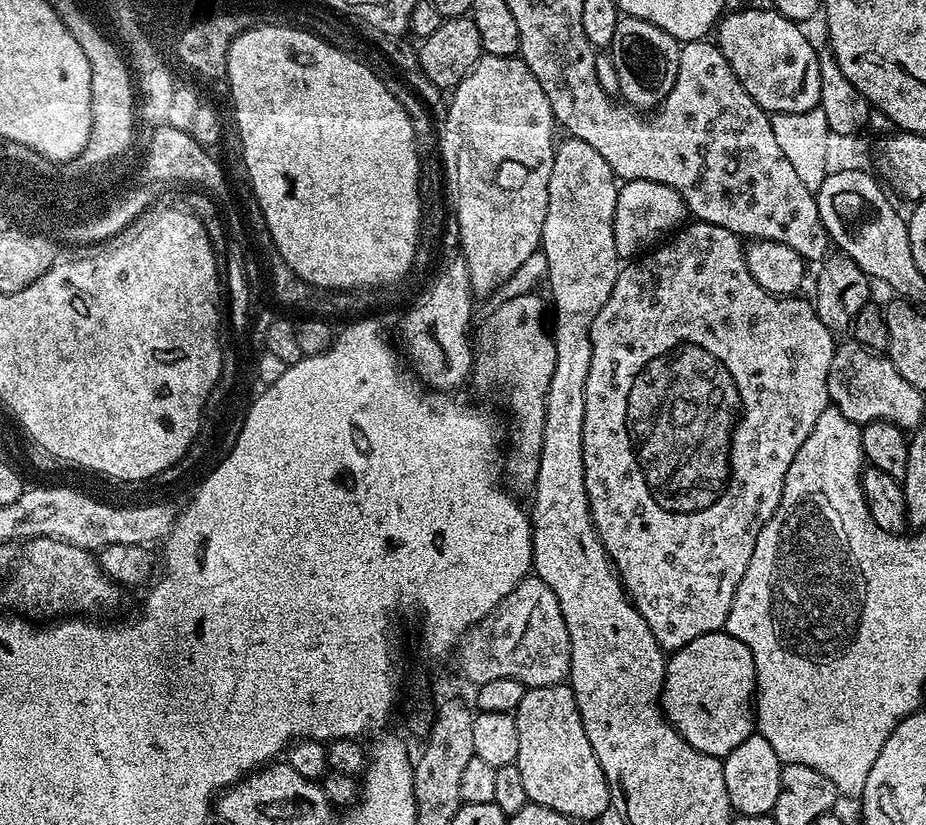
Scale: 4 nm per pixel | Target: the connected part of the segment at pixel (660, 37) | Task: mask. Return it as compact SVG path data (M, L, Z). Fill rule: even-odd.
M621 15L618 30L614 30L610 55L618 74L619 95L623 103L631 104L637 110L652 110L665 100L670 90L674 90L678 78L680 45L681 41L654 26L654 22Z

